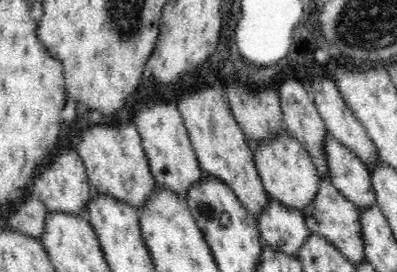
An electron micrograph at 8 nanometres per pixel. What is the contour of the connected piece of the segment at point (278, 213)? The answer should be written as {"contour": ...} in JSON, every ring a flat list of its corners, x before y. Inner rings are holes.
{"contour":[[272,198,256,219,263,242,289,255,297,256,312,234,301,212]]}

